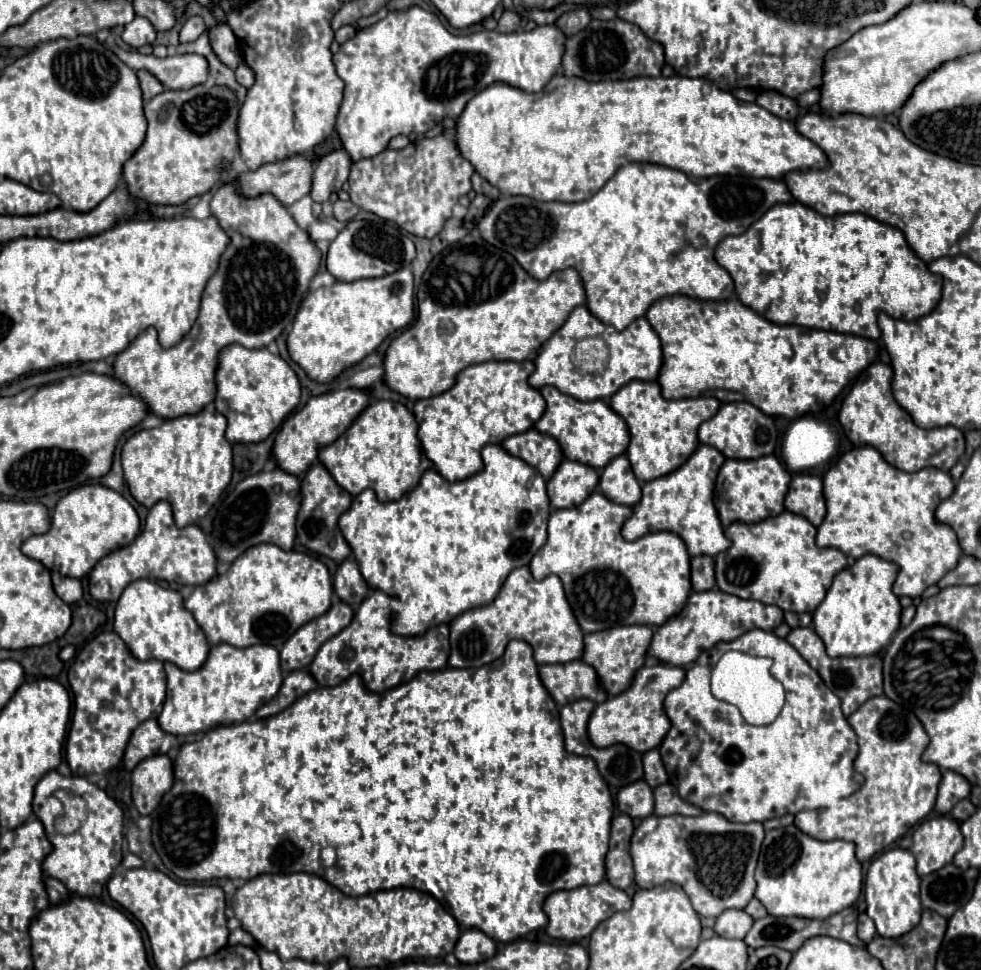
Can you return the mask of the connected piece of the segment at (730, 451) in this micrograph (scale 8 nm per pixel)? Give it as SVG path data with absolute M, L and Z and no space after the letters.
M730 402L730 404L722 404L718 414L700 426L698 438L702 444L718 448L726 458L746 460L746 458L760 458L772 454L778 440L778 428L774 424L774 418L760 412L756 406L748 402Z

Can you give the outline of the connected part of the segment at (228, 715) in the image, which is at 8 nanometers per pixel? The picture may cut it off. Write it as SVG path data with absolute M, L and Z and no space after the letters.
M230 644L212 646L206 664L196 672L184 672L178 666L164 664L168 676L168 692L164 710L158 716L160 728L174 736L208 732L216 726L246 722L260 706L270 702L282 684L280 652L270 644L236 648Z

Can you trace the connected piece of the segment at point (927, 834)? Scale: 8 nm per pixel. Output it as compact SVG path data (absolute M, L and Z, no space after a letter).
M936 816L936 818L928 818L924 822L920 822L912 834L912 848L910 852L916 858L916 870L918 876L926 876L932 874L940 868L944 868L946 864L952 862L954 854L962 848L962 832L956 820L946 818L946 816Z

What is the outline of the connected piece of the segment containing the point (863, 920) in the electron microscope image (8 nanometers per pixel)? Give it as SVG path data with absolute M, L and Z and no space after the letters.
M860 914L858 916L858 938L864 942L864 944L870 944L876 936L876 926L874 922L866 916L866 914Z

